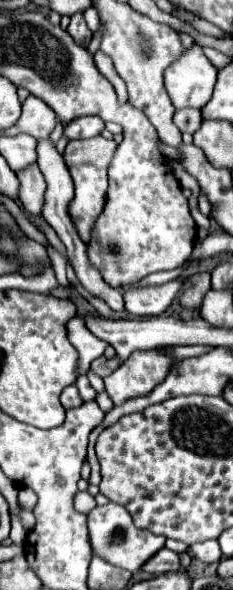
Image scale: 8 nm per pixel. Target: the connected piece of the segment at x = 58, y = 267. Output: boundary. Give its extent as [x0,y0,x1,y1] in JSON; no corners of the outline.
[47,248,69,288]

